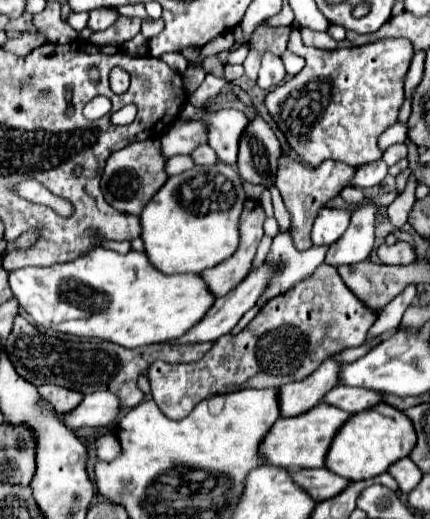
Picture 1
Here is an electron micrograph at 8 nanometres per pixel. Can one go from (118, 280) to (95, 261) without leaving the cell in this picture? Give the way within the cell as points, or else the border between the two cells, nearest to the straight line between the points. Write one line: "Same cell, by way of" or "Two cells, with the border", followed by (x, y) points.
Same cell, by way of (106, 269)

